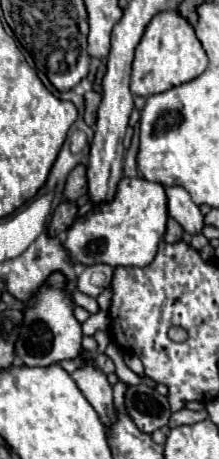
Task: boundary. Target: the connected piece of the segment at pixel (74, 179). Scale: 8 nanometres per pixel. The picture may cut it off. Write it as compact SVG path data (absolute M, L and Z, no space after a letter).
M76 165L76 169L66 179L64 197L68 201L76 201L82 195L86 195L86 167L84 165Z

